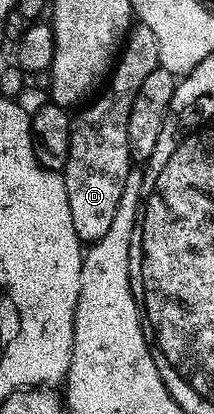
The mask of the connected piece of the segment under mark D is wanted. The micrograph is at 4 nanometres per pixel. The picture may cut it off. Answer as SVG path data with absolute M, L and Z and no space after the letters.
M136 23L106 85L107 93L105 88L102 95L87 106L92 108L84 107L84 112L74 121L65 179L69 210L73 210L73 226L84 245L90 246L105 238L105 234L109 234L109 226L113 226L113 218L117 218L117 206L121 206L121 194L125 194L125 182L129 182L133 167L129 146L129 118L133 114L133 102L149 74L159 67L157 34L153 34L149 26Z

